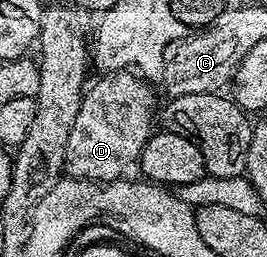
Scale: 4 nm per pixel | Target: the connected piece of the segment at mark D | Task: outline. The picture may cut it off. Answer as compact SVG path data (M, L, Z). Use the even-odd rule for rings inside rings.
M131 70L100 75L95 85L88 87L83 94L81 110L77 110L77 122L73 122L73 130L69 130L69 142L65 150L65 168L76 180L93 180L110 182L120 179L130 164L138 161L149 137L153 135L151 128L151 111L155 108L155 92Z

